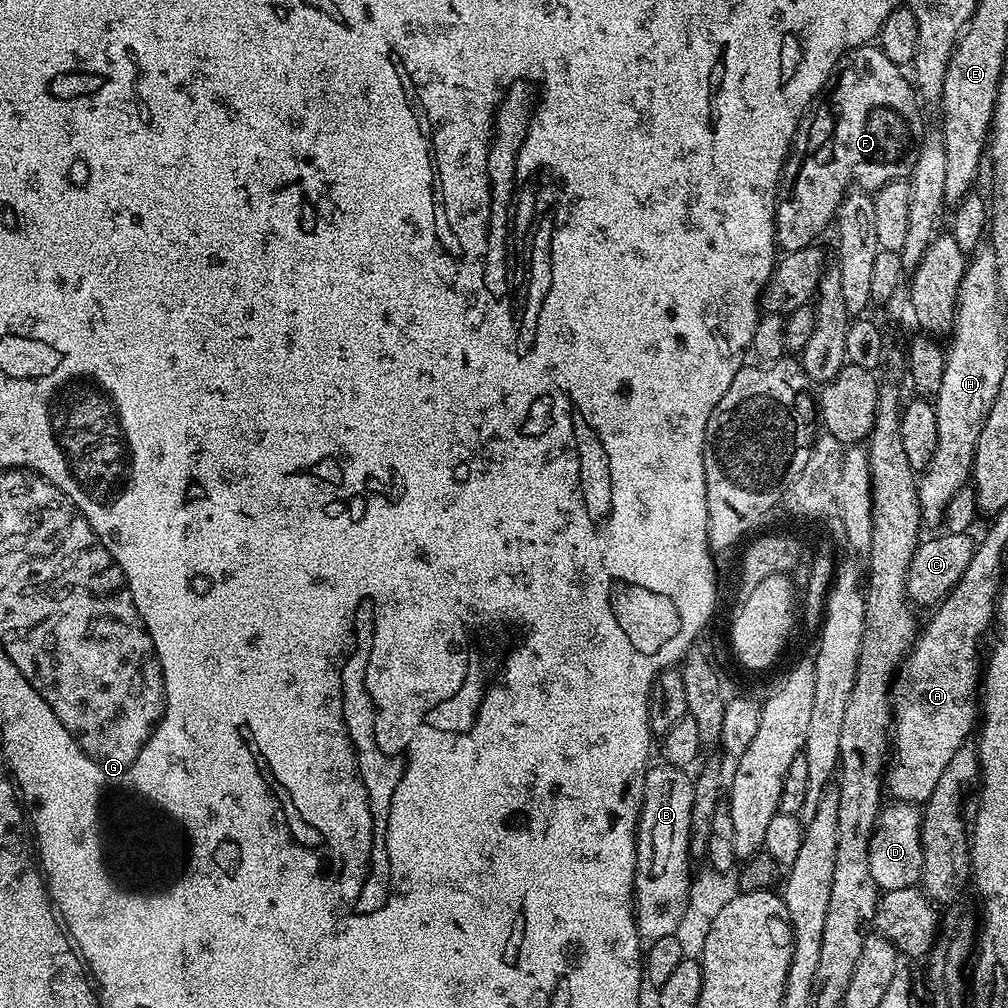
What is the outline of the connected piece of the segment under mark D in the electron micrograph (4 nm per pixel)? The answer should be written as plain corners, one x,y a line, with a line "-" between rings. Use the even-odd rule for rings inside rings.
892,802
881,807
876,828
870,838
870,876
881,893
902,890
920,884
922,874
922,842
920,841
920,818
922,812
915,804

